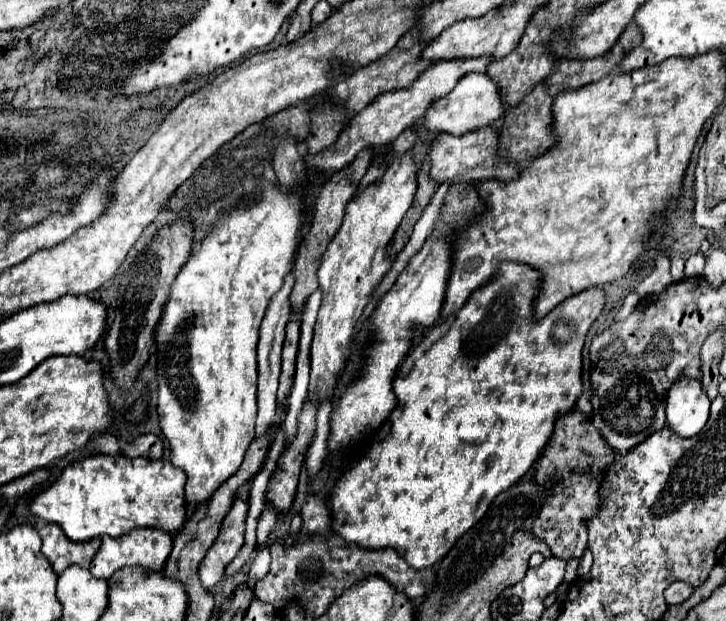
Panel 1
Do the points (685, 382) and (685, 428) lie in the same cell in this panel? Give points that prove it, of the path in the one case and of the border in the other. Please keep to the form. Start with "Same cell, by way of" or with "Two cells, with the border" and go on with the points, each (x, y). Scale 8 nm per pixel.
Same cell, by way of (680, 405)

